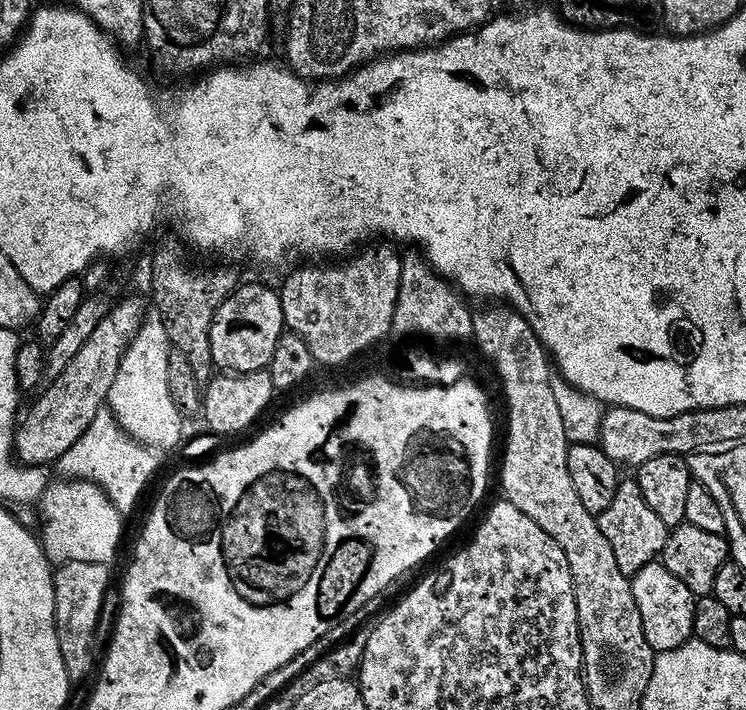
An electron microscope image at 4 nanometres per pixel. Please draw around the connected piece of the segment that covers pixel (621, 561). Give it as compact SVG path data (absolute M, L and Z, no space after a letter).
M621 483L620 489L616 491L616 499L603 513L602 520L606 528L606 523L608 523L606 539L612 545L614 562L626 578L634 578L646 565L653 563L669 547L670 530L664 525L662 518L658 518L658 514L654 514L645 507L644 500L640 497L639 483Z

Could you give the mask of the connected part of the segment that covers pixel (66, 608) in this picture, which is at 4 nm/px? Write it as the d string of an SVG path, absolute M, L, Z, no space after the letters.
M69 562L53 575L56 600L56 629L59 634L60 657L64 673L73 683L85 678L90 670L90 654L100 622L100 612L110 584L111 567L104 564Z

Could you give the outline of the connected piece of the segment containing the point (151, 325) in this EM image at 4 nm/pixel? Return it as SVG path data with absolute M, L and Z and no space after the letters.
M158 312L149 317L147 315L124 352L113 385L110 386L106 405L123 429L133 430L137 439L163 450L176 446L178 448L183 441L182 412L174 398L170 380L168 357L171 354L174 354L174 347L168 336L163 315Z

